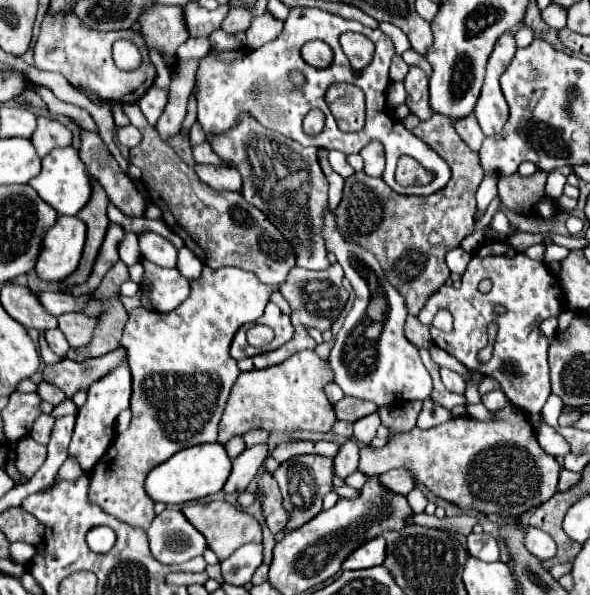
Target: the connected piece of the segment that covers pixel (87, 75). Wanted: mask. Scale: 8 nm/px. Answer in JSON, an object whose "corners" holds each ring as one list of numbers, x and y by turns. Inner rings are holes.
{"corners":[[44,16,40,36,34,46,34,66,38,70,48,70,48,72,58,72,62,74,70,84,82,86,82,90,94,94,100,100,112,100,112,102,122,102,122,104,134,104,146,90,154,84,156,78,156,68,148,56,144,40,138,36,134,30,118,30,118,32,94,32,86,30,78,18,74,16],[116,40,132,40,140,54,142,54,142,64,136,70,122,70,114,64,112,60,112,44]]}

